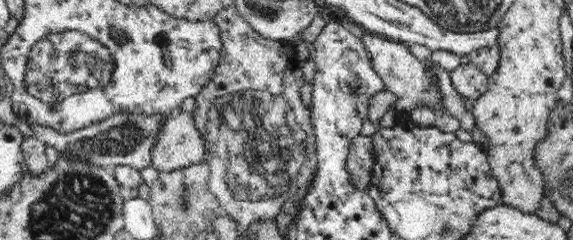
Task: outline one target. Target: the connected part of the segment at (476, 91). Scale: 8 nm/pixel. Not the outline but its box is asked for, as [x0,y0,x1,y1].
[450,62,488,100]

